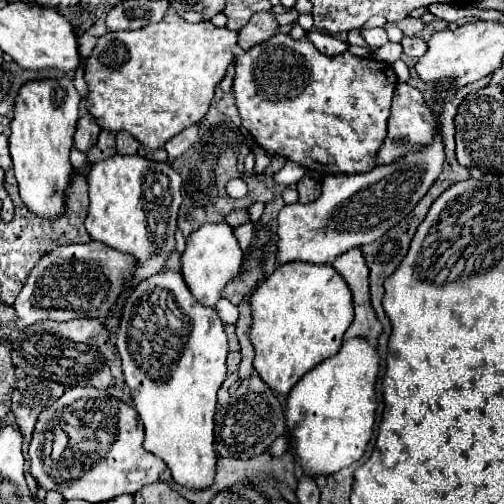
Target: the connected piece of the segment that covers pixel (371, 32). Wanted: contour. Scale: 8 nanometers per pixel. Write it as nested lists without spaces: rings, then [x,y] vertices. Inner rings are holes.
[[[382,27],[368,29],[368,31],[362,33],[362,37],[366,39],[366,43],[368,43],[370,47],[382,47],[382,45],[388,43],[388,35],[386,35],[386,31],[384,31]]]

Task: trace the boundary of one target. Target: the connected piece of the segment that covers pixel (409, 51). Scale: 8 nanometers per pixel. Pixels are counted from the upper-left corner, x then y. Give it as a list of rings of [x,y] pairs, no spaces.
[[[404,37],[402,39],[402,47],[404,47],[404,53],[408,57],[422,57],[424,51],[426,51],[426,41],[422,41],[420,37]]]

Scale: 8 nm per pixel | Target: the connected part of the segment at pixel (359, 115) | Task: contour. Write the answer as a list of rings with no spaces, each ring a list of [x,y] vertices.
[[[278,33],[270,41],[236,57],[234,97],[242,125],[268,153],[282,153],[312,173],[364,173],[372,169],[376,151],[386,137],[386,119],[390,115],[390,101],[396,83],[398,79],[392,65],[384,61],[354,57],[348,51],[328,57],[308,39],[296,41],[290,35]]]

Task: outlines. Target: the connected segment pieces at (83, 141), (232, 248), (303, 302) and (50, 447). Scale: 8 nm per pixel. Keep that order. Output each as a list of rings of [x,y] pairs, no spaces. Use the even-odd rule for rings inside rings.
[[[90,113],[82,115],[78,119],[78,127],[76,127],[76,135],[74,135],[74,147],[80,151],[88,151],[100,133],[100,125],[96,121],[96,117],[92,117]]]
[[[206,223],[188,237],[180,271],[184,273],[184,281],[190,287],[192,295],[202,305],[214,307],[222,297],[224,285],[228,285],[228,281],[232,281],[240,273],[242,259],[244,251],[238,245],[234,229],[228,223]]]
[[[294,261],[294,263],[288,263],[288,265],[280,265],[262,285],[258,285],[256,293],[252,295],[252,331],[250,331],[250,341],[254,345],[254,369],[258,371],[258,375],[262,377],[262,381],[266,381],[266,385],[282,395],[288,395],[292,391],[292,387],[312,369],[316,367],[318,363],[326,361],[328,357],[336,355],[336,351],[340,349],[342,345],[342,337],[348,329],[348,325],[352,323],[352,293],[348,293],[348,285],[344,285],[344,279],[330,267],[330,265],[312,265],[312,263],[300,263],[300,261]]]
[[[70,387],[60,399],[56,399],[48,409],[44,409],[34,427],[30,443],[30,473],[38,479],[40,487],[56,489],[64,499],[82,499],[90,503],[110,501],[124,493],[138,493],[144,485],[156,483],[164,473],[166,465],[154,453],[144,449],[144,427],[136,409],[106,391],[96,387]]]

